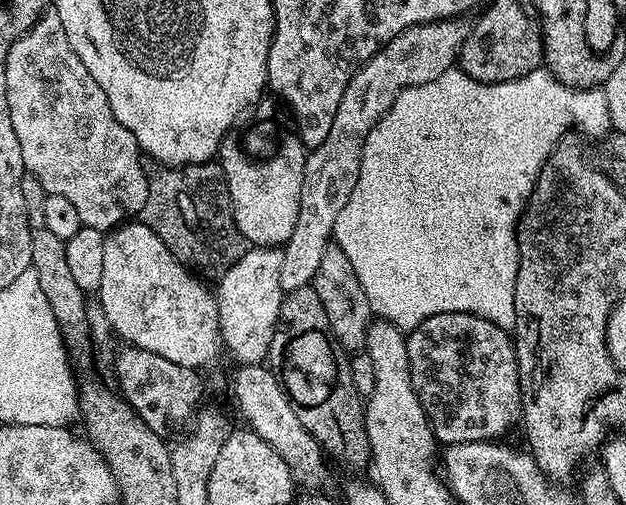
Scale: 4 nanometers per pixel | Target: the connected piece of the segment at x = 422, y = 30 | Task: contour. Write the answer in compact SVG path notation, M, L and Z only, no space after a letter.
M463 18L436 19L432 23L419 23L402 33L398 33L393 39L381 47L374 57L370 57L360 68L353 73L350 85L346 85L346 93L342 93L342 101L338 101L338 113L330 121L330 133L326 133L326 141L322 145L311 148L304 160L304 176L302 177L302 194L299 198L298 218L287 242L282 247L280 263L280 285L284 293L294 289L309 286L316 278L319 265L322 263L322 255L330 246L332 231L337 223L338 215L348 204L350 193L354 193L354 185L358 181L358 173L362 165L362 153L364 142L374 129L374 125L390 105L397 92L414 85L426 85L434 81L434 77L442 77L442 73L453 70L457 62L460 47L466 41L470 27Z

